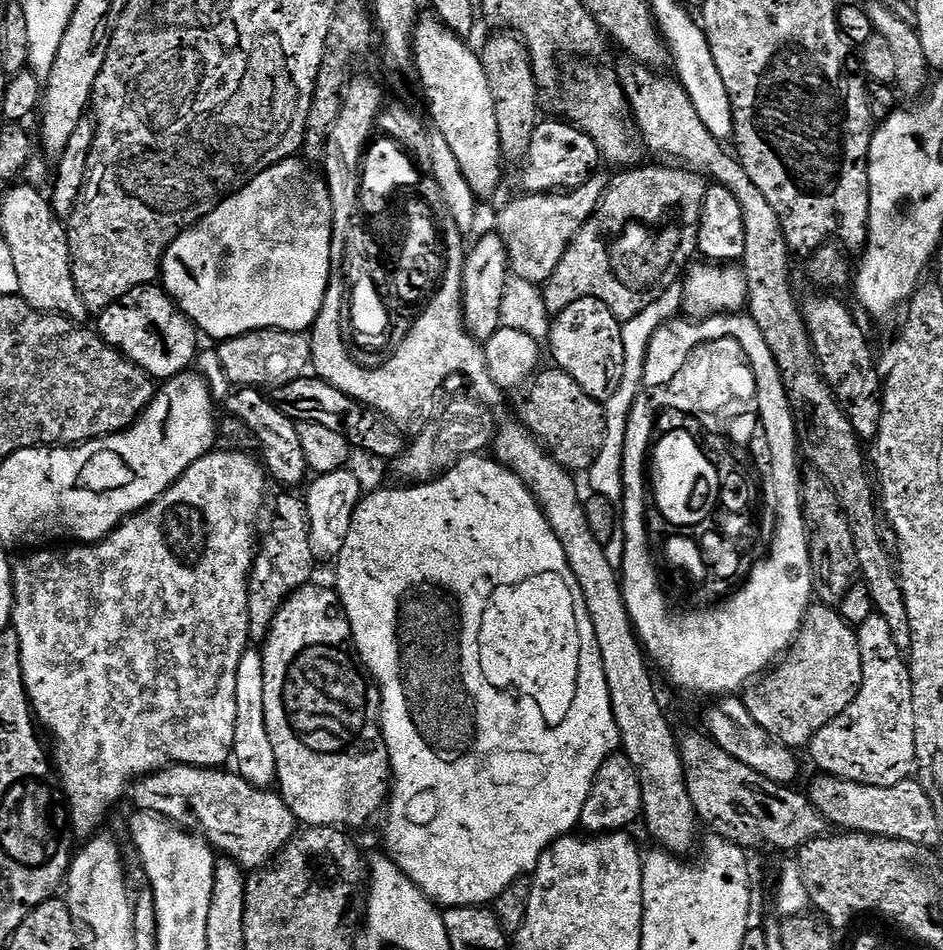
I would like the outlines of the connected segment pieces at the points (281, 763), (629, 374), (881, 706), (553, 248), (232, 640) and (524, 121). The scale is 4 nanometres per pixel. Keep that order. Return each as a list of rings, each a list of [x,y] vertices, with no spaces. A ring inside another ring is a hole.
[[[309,582],[304,587],[299,588],[298,591],[278,610],[278,614],[274,618],[271,628],[268,630],[266,639],[262,644],[262,651],[264,653],[264,705],[266,706],[266,730],[270,734],[270,742],[274,746],[274,758],[276,759],[276,779],[278,781],[278,795],[284,799],[286,806],[295,814],[297,821],[301,825],[311,826],[313,828],[322,828],[325,826],[339,826],[344,830],[353,830],[352,828],[360,828],[363,824],[368,824],[376,815],[381,815],[382,809],[385,807],[386,801],[390,795],[390,769],[388,766],[388,747],[384,744],[384,737],[380,735],[380,717],[378,715],[378,708],[375,703],[368,701],[368,684],[370,688],[370,680],[362,671],[361,665],[358,663],[357,657],[353,655],[354,645],[352,643],[352,631],[348,625],[348,619],[344,616],[344,609],[340,606],[340,597],[336,595],[331,587],[319,588],[316,582]]]
[[[672,285],[650,306],[646,306],[646,310],[642,310],[635,315],[634,318],[625,321],[621,325],[620,337],[623,344],[623,366],[620,369],[620,375],[609,397],[605,400],[605,417],[609,419],[617,430],[612,429],[605,437],[604,446],[596,456],[595,463],[592,467],[596,469],[596,487],[592,492],[596,494],[606,495],[610,498],[616,498],[621,495],[621,487],[617,484],[620,478],[621,458],[623,456],[623,429],[627,421],[627,417],[637,403],[636,396],[642,390],[644,380],[645,358],[648,353],[649,343],[652,341],[653,335],[661,327],[665,320],[671,319],[677,315],[678,304],[683,303],[683,287],[681,285]]]
[[[879,614],[868,616],[858,625],[856,643],[860,645],[862,658],[860,688],[838,718],[812,735],[812,743],[807,745],[806,752],[812,755],[821,773],[837,776],[839,780],[894,786],[909,779],[908,767],[913,767],[916,758],[910,668],[905,653],[894,642],[890,622]]]
[[[568,190],[524,196],[508,203],[501,210],[494,228],[508,251],[511,273],[540,286],[559,269],[571,240],[580,232],[589,216],[580,216],[580,212],[572,212],[572,216],[564,212],[564,216],[560,216],[560,212],[556,212],[556,200],[568,200]]]
[[[223,450],[224,452],[209,451],[200,459],[193,462],[186,469],[180,479],[172,487],[166,489],[153,504],[147,508],[129,516],[119,528],[96,541],[94,544],[83,546],[68,546],[65,552],[32,552],[29,556],[24,556],[20,561],[12,564],[12,623],[11,627],[18,634],[20,639],[20,675],[24,677],[24,691],[28,697],[31,711],[35,719],[40,720],[56,735],[56,740],[60,743],[60,784],[64,787],[64,796],[68,799],[68,812],[72,815],[72,828],[78,835],[87,837],[95,833],[100,824],[100,819],[111,810],[116,804],[116,799],[120,795],[125,795],[126,789],[137,778],[143,778],[151,773],[159,772],[169,766],[195,766],[197,768],[215,769],[217,766],[224,766],[229,763],[234,746],[234,722],[238,714],[236,705],[236,686],[238,684],[238,662],[242,658],[245,648],[250,644],[250,633],[248,631],[248,573],[252,571],[254,563],[254,541],[257,539],[258,532],[252,527],[256,524],[256,519],[260,516],[260,507],[264,504],[264,480],[266,481],[266,472],[259,463],[255,464],[249,453],[238,452],[235,450]]]
[[[500,30],[484,44],[484,52],[479,53],[488,85],[492,91],[492,101],[496,111],[496,122],[500,143],[505,149],[527,149],[532,141],[532,132],[538,123],[536,117],[536,88],[538,81],[532,72],[532,64],[526,45],[519,35],[508,30]]]

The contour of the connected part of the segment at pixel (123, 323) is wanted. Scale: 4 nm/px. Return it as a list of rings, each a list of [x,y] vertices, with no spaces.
[[[117,302],[99,313],[97,320],[100,321],[94,325],[94,328],[100,339],[108,347],[119,352],[125,360],[135,364],[137,368],[141,368],[148,373],[149,377],[155,378],[157,381],[159,381],[158,379],[168,380],[171,376],[176,375],[179,377],[185,371],[183,368],[187,366],[188,360],[192,360],[196,356],[195,340],[197,333],[195,331],[186,333],[184,349],[181,352],[175,352],[174,349],[168,348],[168,340],[164,337],[159,322],[146,309],[128,303]]]

